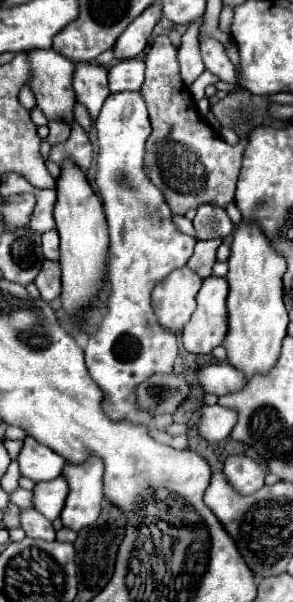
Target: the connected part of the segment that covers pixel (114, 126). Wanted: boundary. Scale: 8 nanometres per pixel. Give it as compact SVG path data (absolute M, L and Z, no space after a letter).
M138 91L112 93L96 119L96 131L96 187L110 227L108 279L112 287L108 313L86 343L86 367L90 377L104 391L102 409L112 421L150 425L154 415L146 415L146 411L134 403L134 387L154 373L170 373L178 357L176 333L164 331L164 327L156 323L150 291L174 269L186 265L196 241L176 229L162 191L150 183L144 171L144 143L152 127L142 95Z

